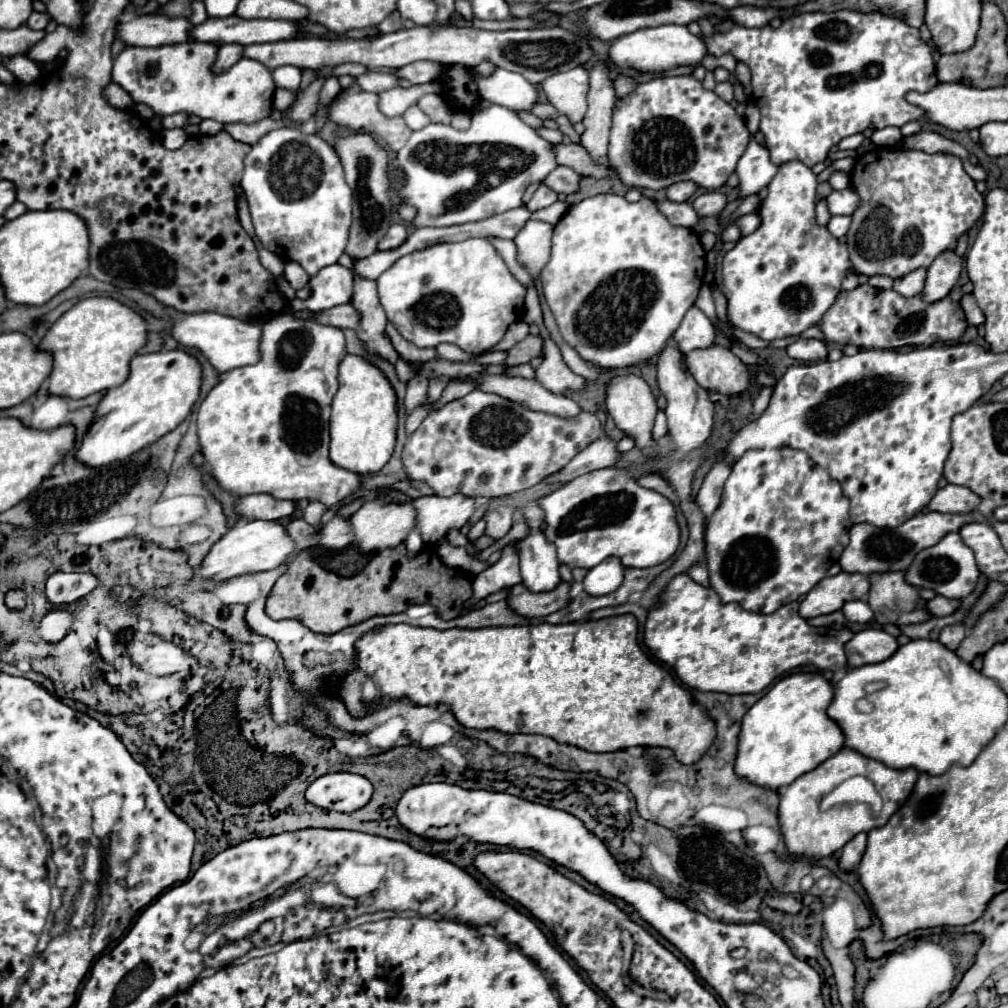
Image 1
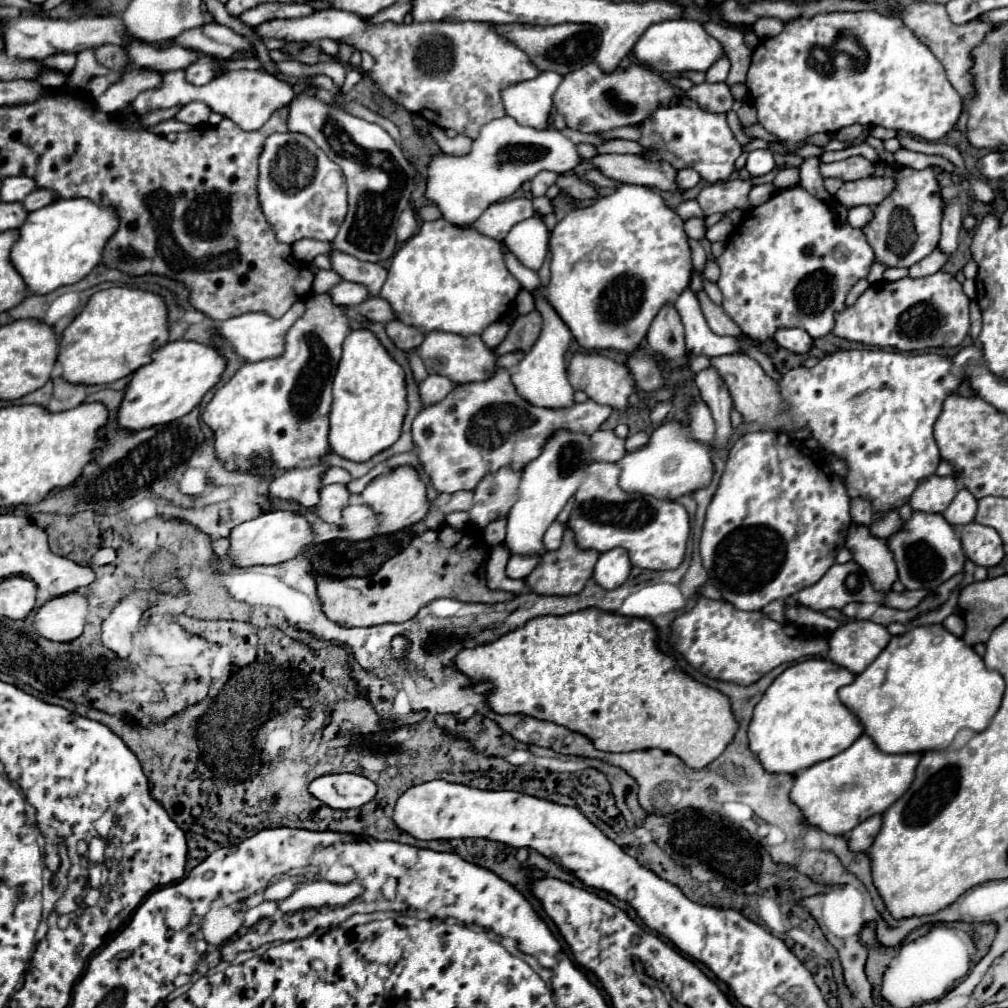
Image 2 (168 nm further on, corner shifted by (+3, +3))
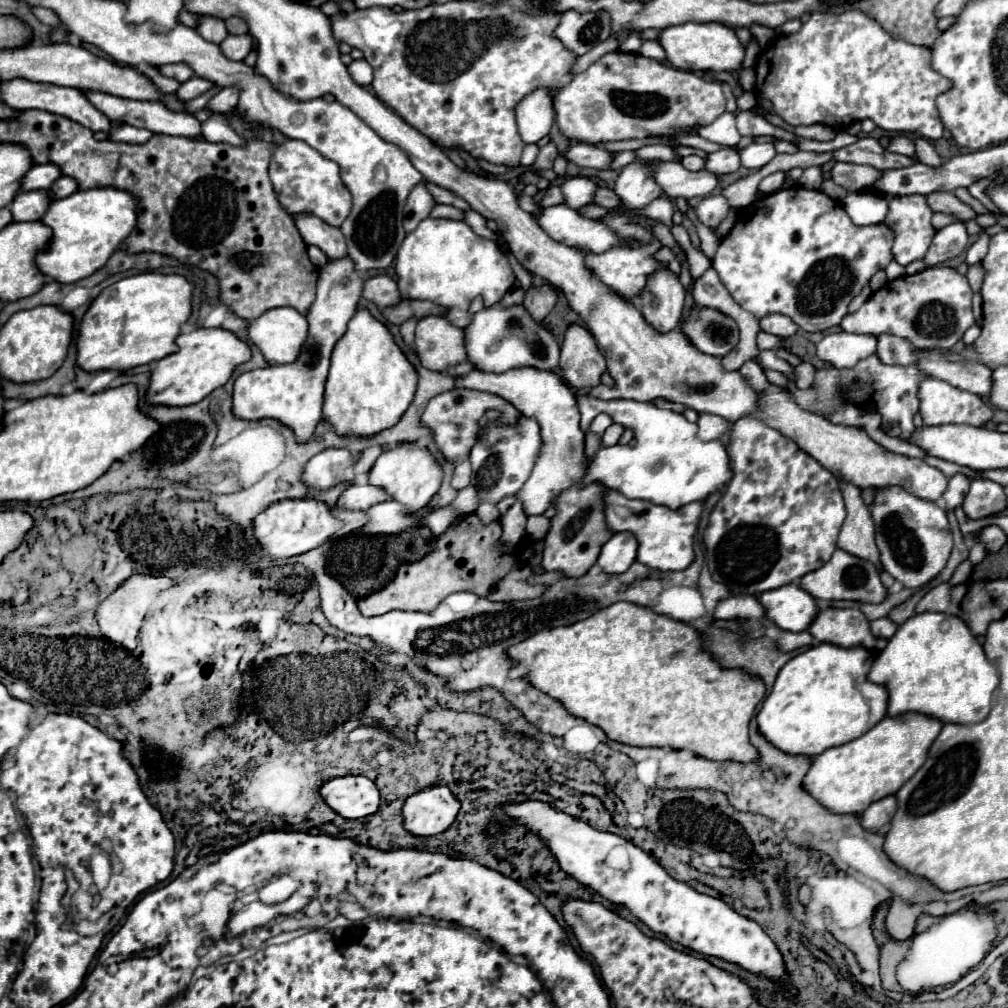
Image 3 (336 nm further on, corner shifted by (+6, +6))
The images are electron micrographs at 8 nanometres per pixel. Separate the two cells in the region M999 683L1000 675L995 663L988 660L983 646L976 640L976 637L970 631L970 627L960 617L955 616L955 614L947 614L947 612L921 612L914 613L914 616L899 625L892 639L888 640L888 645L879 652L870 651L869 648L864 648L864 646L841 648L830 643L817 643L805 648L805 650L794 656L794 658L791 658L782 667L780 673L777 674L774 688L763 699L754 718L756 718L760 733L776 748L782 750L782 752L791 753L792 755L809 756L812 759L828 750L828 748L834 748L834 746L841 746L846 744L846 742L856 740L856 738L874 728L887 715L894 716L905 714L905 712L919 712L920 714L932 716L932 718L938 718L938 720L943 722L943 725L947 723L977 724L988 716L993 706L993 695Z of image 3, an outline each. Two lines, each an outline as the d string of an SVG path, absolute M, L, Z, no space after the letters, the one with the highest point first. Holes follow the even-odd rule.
M921 612L914 613L914 616L899 625L892 639L888 640L888 645L877 652L868 680L882 684L888 690L887 715L919 712L938 718L943 725L971 725L988 716L993 706L993 695L1000 683L1000 675L995 663L988 660L983 646L960 617L947 612Z
M810 645L782 667L774 688L754 718L768 742L792 755L815 758L828 748L856 740L887 716L888 690L868 680L877 652L864 646Z

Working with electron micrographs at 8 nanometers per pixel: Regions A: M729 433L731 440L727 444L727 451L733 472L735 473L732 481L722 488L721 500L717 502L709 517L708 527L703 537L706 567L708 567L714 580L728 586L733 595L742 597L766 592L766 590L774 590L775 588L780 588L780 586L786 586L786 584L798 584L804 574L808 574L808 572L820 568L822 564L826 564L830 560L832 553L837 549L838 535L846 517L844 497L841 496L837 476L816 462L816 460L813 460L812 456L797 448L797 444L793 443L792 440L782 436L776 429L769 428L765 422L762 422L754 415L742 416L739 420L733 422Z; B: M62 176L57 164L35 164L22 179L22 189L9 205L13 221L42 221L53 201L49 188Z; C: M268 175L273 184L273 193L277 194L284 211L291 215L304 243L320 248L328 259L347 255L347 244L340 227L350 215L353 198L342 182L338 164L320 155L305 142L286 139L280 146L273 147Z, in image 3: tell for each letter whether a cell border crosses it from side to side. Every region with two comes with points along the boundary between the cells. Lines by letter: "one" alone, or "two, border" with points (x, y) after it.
A: one
B: two, border (21, 190), (35, 189), (48, 190)
C: two, border (290, 214), (304, 210), (317, 215), (331, 225), (339, 227)

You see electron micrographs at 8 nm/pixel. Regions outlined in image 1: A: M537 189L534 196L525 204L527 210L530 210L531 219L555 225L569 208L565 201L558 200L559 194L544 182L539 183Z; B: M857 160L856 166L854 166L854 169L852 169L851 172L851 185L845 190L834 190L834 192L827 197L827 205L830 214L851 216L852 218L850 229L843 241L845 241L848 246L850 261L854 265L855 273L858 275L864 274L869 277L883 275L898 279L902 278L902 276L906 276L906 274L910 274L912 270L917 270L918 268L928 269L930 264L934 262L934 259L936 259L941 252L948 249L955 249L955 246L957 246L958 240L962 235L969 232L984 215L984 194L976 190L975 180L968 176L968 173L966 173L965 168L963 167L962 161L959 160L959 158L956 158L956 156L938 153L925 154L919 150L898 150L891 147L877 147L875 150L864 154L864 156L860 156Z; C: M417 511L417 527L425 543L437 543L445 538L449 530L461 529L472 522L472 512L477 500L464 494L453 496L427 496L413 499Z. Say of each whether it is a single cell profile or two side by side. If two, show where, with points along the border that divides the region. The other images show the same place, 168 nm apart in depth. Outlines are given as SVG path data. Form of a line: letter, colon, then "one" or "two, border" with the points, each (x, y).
A: two, border (557, 201), (543, 207), (530, 212)
B: two, border (851, 185), (859, 199), (858, 205), (851, 215)
C: one

